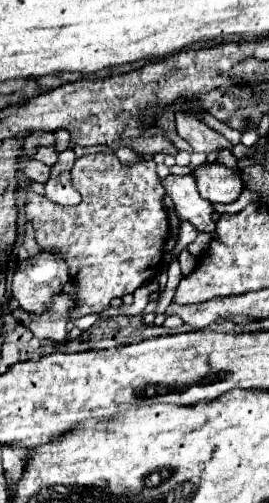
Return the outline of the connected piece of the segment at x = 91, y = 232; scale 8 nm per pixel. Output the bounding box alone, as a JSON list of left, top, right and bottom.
[26,151,170,319]

